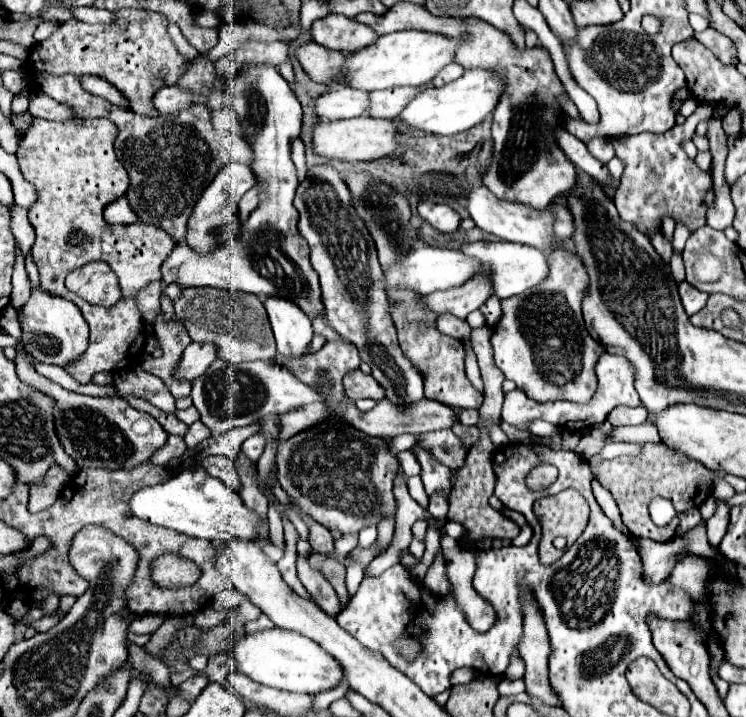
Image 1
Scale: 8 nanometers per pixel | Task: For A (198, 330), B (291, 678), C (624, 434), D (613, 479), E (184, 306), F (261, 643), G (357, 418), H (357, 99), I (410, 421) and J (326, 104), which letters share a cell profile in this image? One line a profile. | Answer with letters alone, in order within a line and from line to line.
A E
B F
C
D
G I
H J

